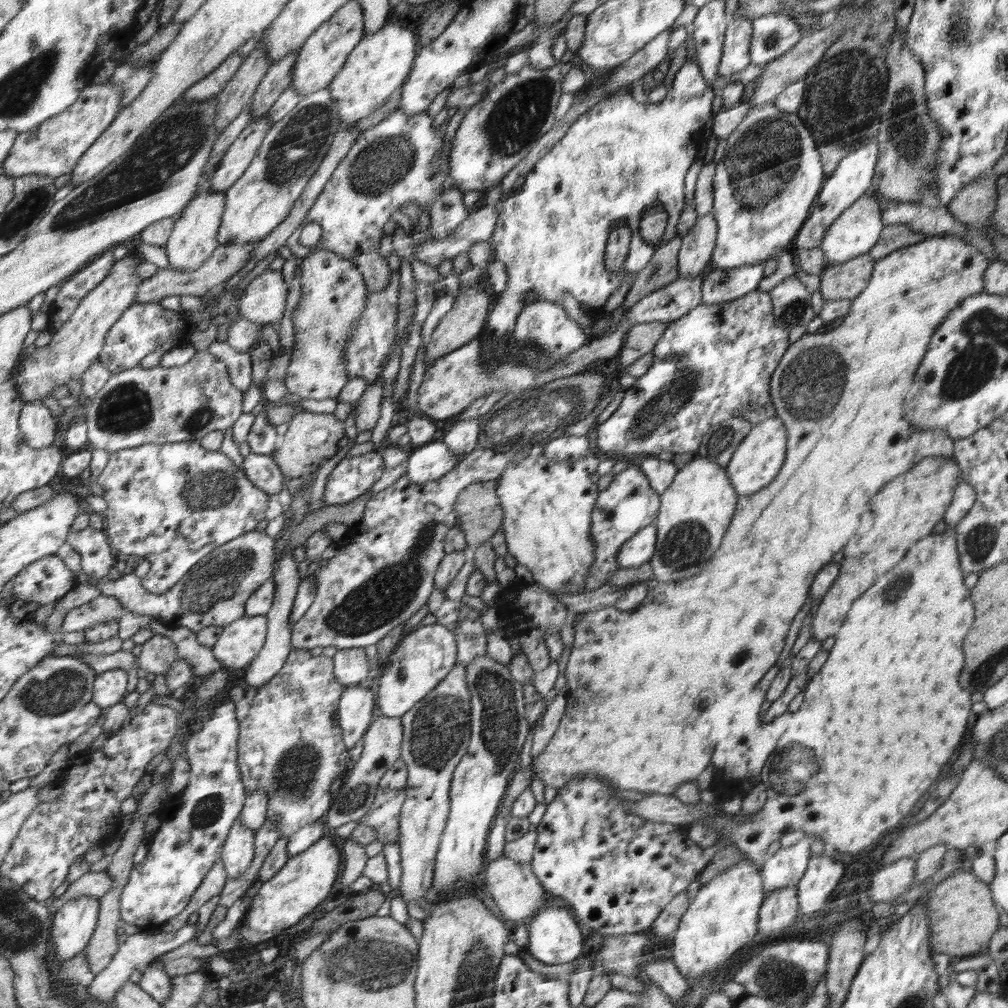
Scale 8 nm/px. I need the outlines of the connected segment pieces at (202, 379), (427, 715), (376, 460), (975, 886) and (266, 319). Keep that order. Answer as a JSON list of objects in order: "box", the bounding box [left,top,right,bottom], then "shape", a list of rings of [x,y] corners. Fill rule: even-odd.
[{"box":[87,351,248,453],"shape":[[[198,351],[186,364],[172,368],[140,368],[112,374],[104,388],[92,400],[87,421],[89,422],[89,445],[91,448],[106,449],[115,453],[124,449],[148,444],[168,444],[200,440],[208,433],[233,428],[233,424],[242,414],[248,414],[244,406],[244,391],[236,388],[228,374],[225,362],[212,356],[210,351]]]},{"box":[397,664,471,903],"shape":[[[457,664],[454,669],[439,682],[432,692],[428,693],[422,701],[414,705],[408,713],[404,713],[403,720],[403,744],[402,760],[407,763],[408,780],[410,786],[407,789],[407,798],[403,802],[402,814],[399,817],[400,836],[397,840],[401,856],[401,881],[399,892],[408,903],[410,900],[420,900],[422,894],[432,884],[432,872],[434,870],[434,858],[439,852],[438,844],[442,844],[442,830],[446,826],[448,818],[448,806],[450,806],[450,782],[453,772],[460,759],[466,754],[471,737],[470,693],[466,682],[466,666]]]},{"box":[323,450,384,507],"shape":[[[374,450],[344,457],[327,478],[323,503],[329,507],[356,500],[381,477],[384,468],[382,455]]]},{"box":[925,870,1000,959],"shape":[[[956,870],[925,896],[931,918],[931,943],[934,954],[946,953],[954,959],[987,954],[992,937],[1000,927],[1000,913],[992,887],[970,872]]]},{"box":[237,270,288,330],"shape":[[[266,270],[245,285],[237,300],[239,318],[278,330],[288,294],[281,271]]]}]

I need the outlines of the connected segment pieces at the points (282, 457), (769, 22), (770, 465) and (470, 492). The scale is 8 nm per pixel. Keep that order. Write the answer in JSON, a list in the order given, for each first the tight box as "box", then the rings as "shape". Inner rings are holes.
[{"box":[272,411,344,478],"shape":[[[302,411],[290,420],[288,430],[284,436],[279,438],[279,448],[275,449],[272,456],[276,459],[277,465],[280,466],[284,475],[298,478],[313,472],[314,466],[326,464],[334,456],[334,444],[344,436],[344,424],[338,422],[332,414],[316,414]]]},{"box":[748,13,803,65],"shape":[[[782,13],[767,14],[752,20],[754,33],[748,54],[752,65],[768,65],[788,53],[803,38],[802,27]]]},{"box":[727,414,787,495],"shape":[[[776,414],[773,417],[767,416],[765,420],[750,429],[727,464],[732,486],[739,495],[758,493],[760,489],[771,484],[784,464],[786,445],[787,432],[782,419]]]},{"box":[455,481,502,551],"shape":[[[497,481],[477,482],[467,486],[455,502],[458,527],[465,535],[469,551],[496,535],[502,522]]]}]

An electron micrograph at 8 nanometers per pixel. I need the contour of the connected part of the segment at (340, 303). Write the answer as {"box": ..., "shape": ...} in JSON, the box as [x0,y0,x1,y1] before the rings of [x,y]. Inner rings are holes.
{"box":[283,247,367,399],"shape":[[[314,247],[310,253],[299,259],[298,267],[302,270],[302,293],[292,313],[295,345],[283,381],[289,392],[302,398],[336,399],[349,381],[347,370],[343,367],[343,362],[346,361],[343,360],[343,350],[347,345],[348,336],[352,334],[352,329],[355,329],[355,322],[359,320],[367,304],[367,283],[364,282],[358,266],[355,266],[350,258],[331,250]]]}

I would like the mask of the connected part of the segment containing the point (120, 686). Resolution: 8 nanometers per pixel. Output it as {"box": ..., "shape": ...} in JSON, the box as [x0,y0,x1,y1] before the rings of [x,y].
{"box":[95,669,129,709],"shape":[[[116,669],[97,678],[95,685],[95,701],[105,709],[111,709],[129,694],[129,672],[124,669]]]}

